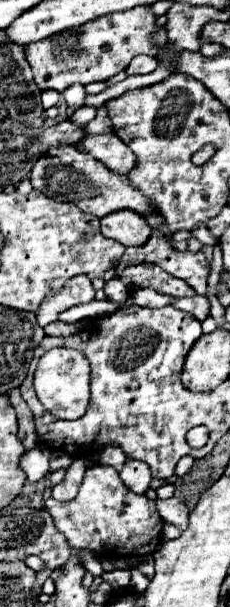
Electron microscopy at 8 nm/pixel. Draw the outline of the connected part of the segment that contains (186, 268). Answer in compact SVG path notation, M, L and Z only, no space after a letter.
M154 229L144 245L128 247L124 257L120 259L120 265L124 267L138 263L156 263L170 275L184 279L188 285L192 285L198 295L206 295L206 279L210 269L204 253L174 249L160 229Z

